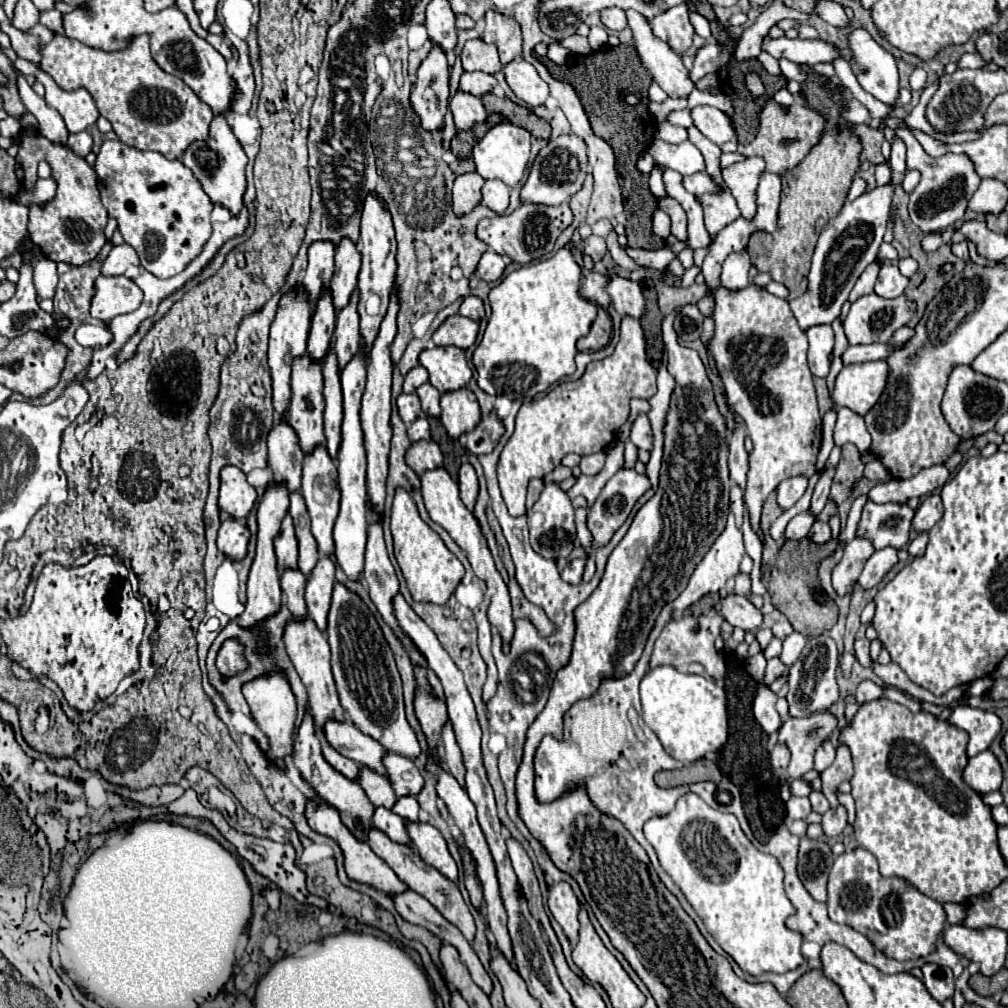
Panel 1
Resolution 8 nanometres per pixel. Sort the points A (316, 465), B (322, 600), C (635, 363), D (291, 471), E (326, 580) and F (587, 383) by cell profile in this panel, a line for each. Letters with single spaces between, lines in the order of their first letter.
A
B E
C F
D

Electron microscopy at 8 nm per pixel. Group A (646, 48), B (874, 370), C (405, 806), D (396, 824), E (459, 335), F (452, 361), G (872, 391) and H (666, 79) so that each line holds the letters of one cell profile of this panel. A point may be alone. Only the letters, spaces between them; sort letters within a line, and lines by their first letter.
A H
B G
C
D
E
F

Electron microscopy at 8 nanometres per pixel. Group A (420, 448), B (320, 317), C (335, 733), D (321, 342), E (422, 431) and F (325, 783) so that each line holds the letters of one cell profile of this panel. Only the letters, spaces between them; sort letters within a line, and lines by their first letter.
A
B D
C
E
F

